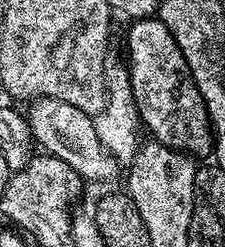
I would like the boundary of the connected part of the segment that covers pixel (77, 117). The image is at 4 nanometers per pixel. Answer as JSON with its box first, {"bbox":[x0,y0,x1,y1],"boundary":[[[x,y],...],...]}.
{"bbox":[28,99,120,180],"boundary":[[[35,99],[29,107],[28,118],[34,142],[43,152],[66,162],[70,170],[81,175],[83,180],[117,177],[120,164],[108,149],[104,149],[100,137],[96,135],[96,125],[91,115],[76,109],[76,105],[68,105],[68,101],[59,99]]]}

